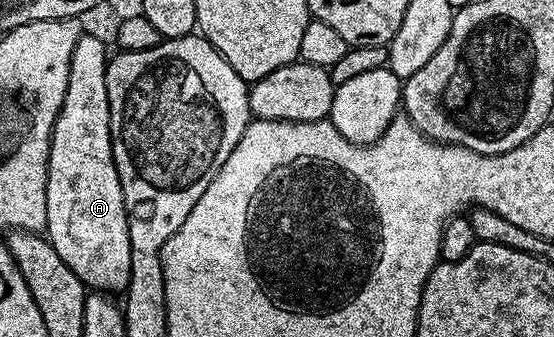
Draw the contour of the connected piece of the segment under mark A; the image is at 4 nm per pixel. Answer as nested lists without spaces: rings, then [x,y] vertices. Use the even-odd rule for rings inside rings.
[[[89,31],[82,32],[80,39],[75,43],[71,51],[71,61],[69,63],[69,74],[67,75],[67,87],[61,100],[61,107],[57,110],[57,115],[53,119],[53,131],[49,134],[49,170],[47,171],[47,239],[55,247],[59,259],[75,271],[75,275],[90,290],[100,291],[106,295],[117,295],[129,288],[131,279],[131,239],[129,238],[129,228],[127,227],[127,215],[125,214],[125,204],[123,203],[123,191],[119,183],[117,168],[113,162],[113,148],[109,139],[109,104],[107,103],[107,79],[105,78],[105,66],[107,64],[107,52],[105,45]]]

